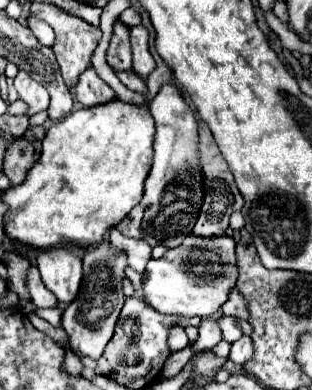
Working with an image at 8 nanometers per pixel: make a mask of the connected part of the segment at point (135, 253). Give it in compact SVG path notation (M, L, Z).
M113 227L109 231L109 241L117 247L117 249L123 249L125 255L127 255L127 263L143 273L143 267L147 265L147 261L151 259L151 245L147 245L145 241L131 241L129 237L125 235L119 235L119 231Z

